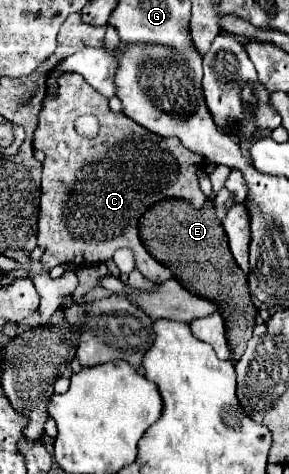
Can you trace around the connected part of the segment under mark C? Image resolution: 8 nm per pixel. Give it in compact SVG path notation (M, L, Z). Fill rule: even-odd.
M65 73L57 79L57 95L45 95L45 105L37 115L37 129L33 135L33 147L45 153L43 161L43 183L41 183L41 211L39 211L39 245L45 247L41 257L45 269L53 269L65 261L73 261L77 265L105 263L113 257L119 247L129 247L135 253L137 269L151 281L163 283L171 279L171 271L163 267L157 259L153 259L139 239L139 219L145 215L149 207L159 203L161 199L183 199L191 203L195 209L205 205L207 195L199 189L197 171L203 163L201 155L193 155L189 149L181 147L179 139L163 139L159 135L149 133L147 129L133 123L123 113L111 113L109 101L93 91L89 83L77 73ZM79 115L95 115L101 123L101 131L95 139L79 137L73 123Z

